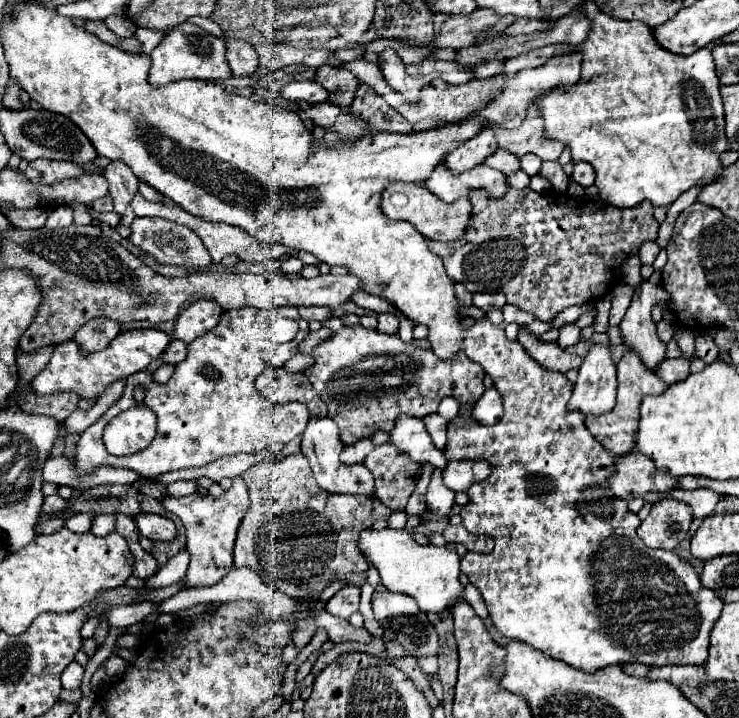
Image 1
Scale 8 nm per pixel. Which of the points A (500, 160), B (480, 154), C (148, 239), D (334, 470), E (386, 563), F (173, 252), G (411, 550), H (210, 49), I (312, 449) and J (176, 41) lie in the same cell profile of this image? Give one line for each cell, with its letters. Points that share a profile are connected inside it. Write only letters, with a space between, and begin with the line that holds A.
A
B
C F
D I
E G
H J

